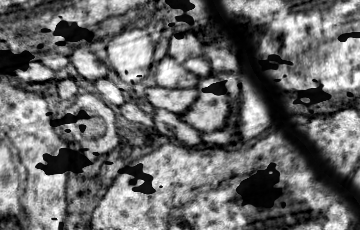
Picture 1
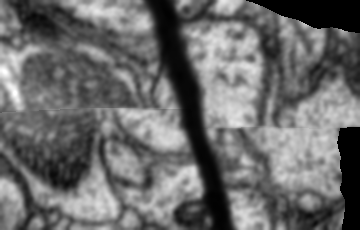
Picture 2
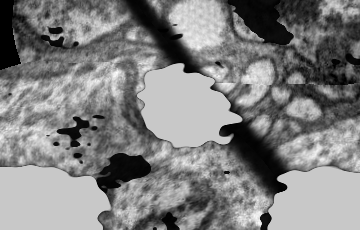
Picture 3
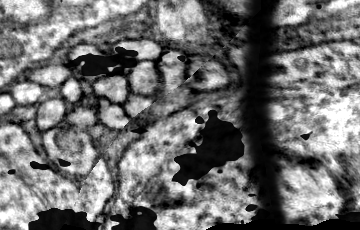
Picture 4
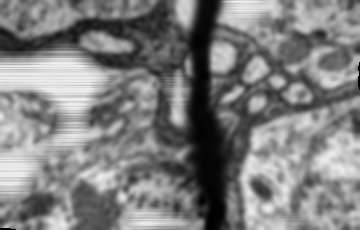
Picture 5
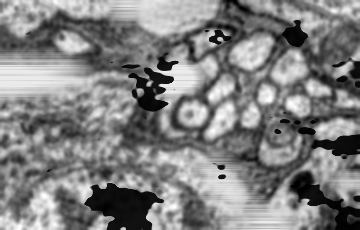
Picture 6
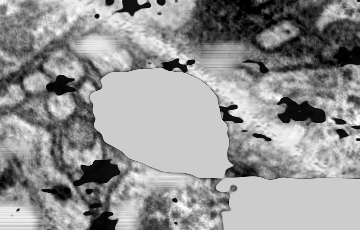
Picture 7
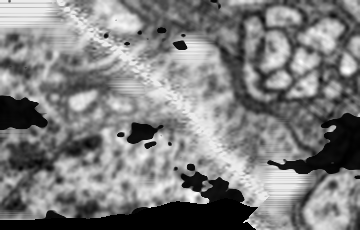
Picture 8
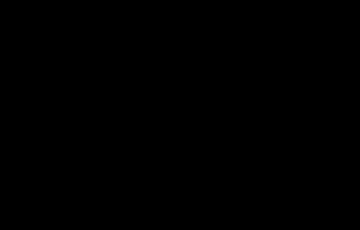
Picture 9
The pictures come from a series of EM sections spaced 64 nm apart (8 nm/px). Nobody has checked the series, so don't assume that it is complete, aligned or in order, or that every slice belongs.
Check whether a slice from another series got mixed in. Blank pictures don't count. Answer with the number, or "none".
2

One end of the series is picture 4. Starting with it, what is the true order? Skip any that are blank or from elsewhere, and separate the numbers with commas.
4, 8, 7, 6, 5, 3, 1

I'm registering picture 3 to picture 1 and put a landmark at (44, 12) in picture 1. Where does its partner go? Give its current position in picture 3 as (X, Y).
(316, 24)

